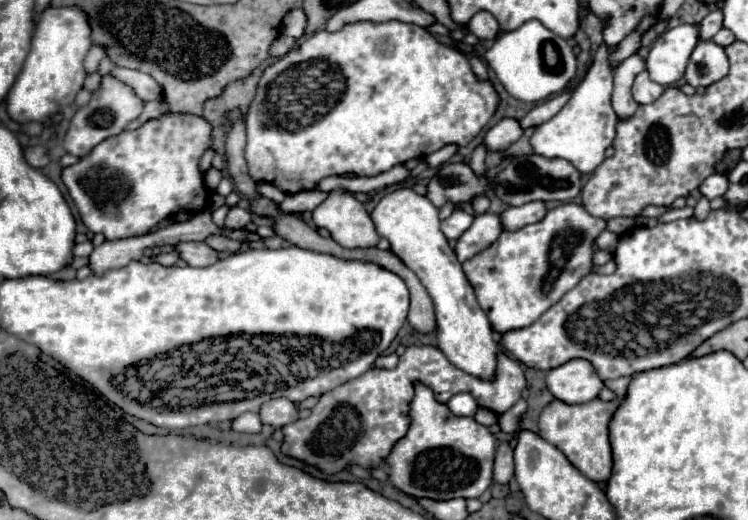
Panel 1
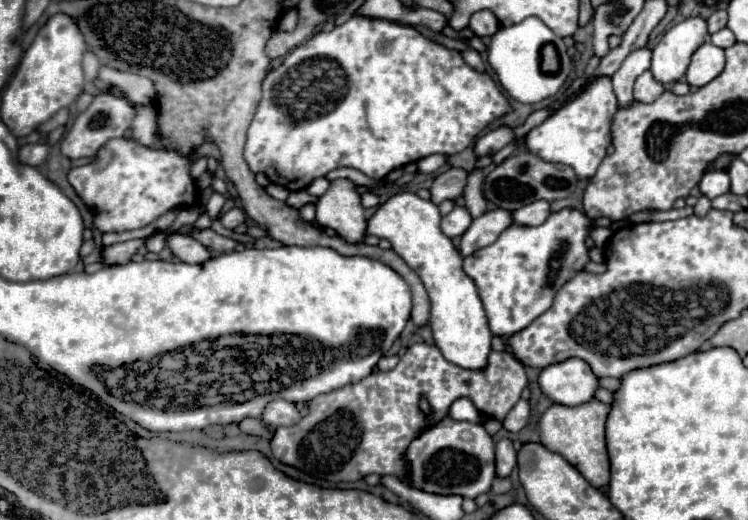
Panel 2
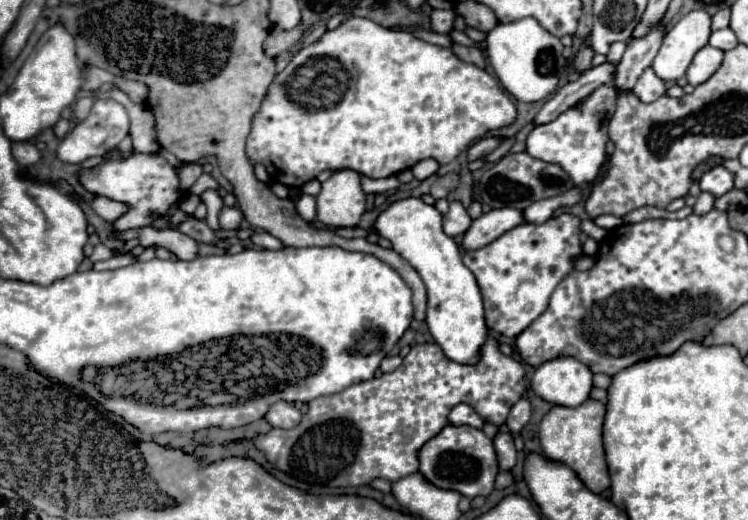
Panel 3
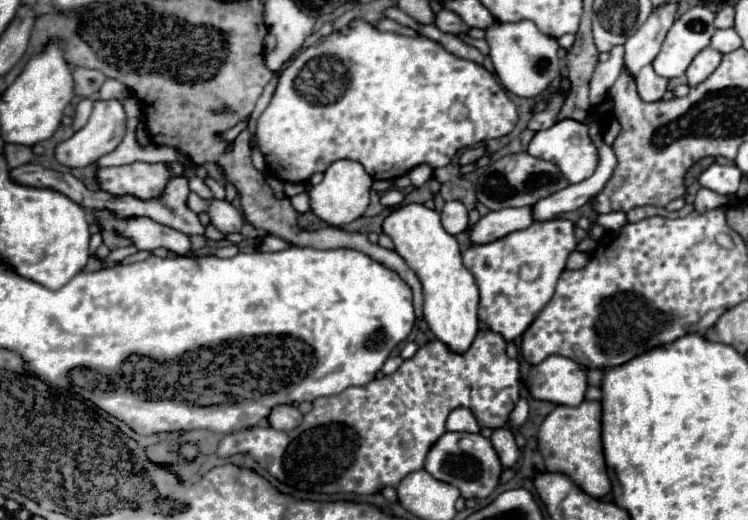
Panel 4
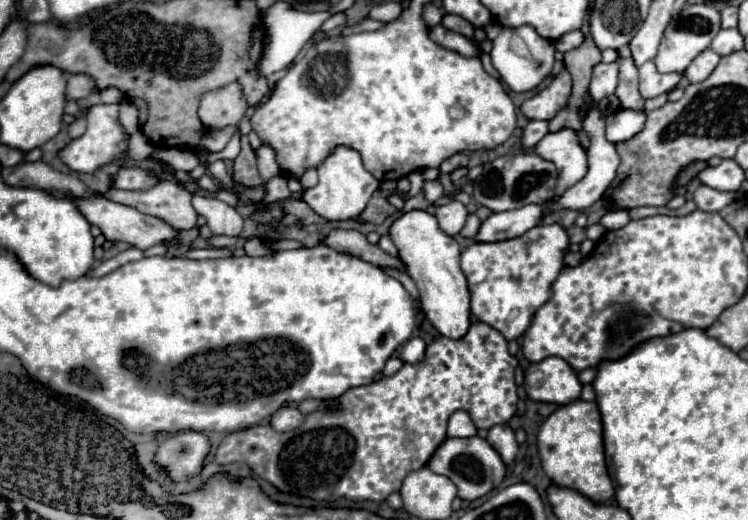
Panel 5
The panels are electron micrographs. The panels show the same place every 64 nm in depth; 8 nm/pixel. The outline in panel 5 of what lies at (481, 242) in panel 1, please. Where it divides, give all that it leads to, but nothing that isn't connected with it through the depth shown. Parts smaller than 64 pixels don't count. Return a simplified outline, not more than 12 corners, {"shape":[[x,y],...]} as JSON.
{"shape":[[540,204],[498,212],[484,220],[476,240],[518,238],[544,218]]}

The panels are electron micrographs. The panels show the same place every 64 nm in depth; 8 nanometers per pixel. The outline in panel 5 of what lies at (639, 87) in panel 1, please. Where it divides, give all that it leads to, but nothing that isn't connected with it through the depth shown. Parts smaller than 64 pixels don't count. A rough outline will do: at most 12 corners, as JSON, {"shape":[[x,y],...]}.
{"shape":[[654,62],[640,68],[640,94],[654,98],[678,86],[682,74],[662,74]]}

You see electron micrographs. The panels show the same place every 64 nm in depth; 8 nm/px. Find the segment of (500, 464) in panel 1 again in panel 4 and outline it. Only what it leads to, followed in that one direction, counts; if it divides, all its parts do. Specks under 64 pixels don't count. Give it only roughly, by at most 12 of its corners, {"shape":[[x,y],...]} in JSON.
{"shape":[[494,428],[490,442],[504,468],[518,460],[510,428]]}

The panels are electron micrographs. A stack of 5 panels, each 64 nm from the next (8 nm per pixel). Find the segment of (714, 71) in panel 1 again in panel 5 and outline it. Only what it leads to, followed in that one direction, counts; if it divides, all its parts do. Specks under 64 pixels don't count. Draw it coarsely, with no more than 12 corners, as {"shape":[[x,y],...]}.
{"shape":[[708,48],[684,70],[692,84],[714,72],[720,56]]}

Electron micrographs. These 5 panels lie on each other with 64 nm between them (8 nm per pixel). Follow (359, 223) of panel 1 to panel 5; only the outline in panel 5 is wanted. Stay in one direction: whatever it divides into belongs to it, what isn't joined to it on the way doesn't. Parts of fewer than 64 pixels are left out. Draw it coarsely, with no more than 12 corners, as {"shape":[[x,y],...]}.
{"shape":[[336,146],[302,194],[330,222],[356,218],[380,182]]}

